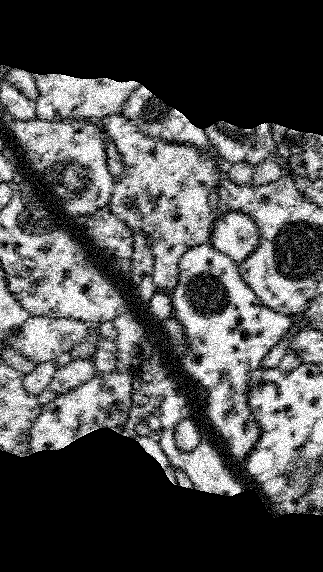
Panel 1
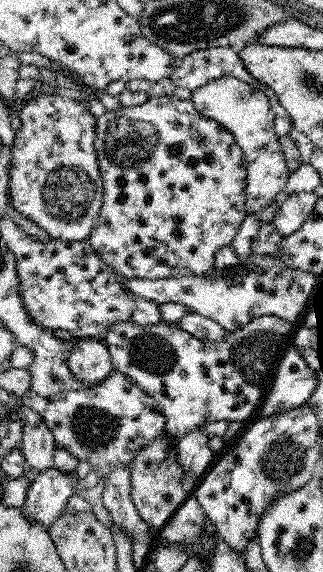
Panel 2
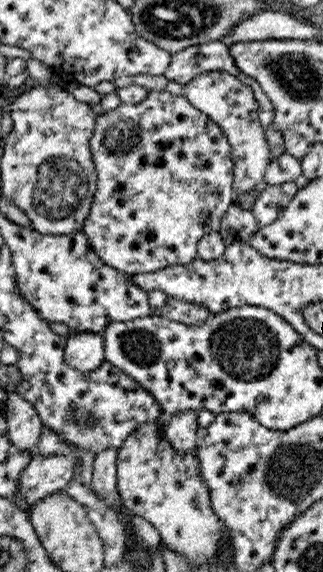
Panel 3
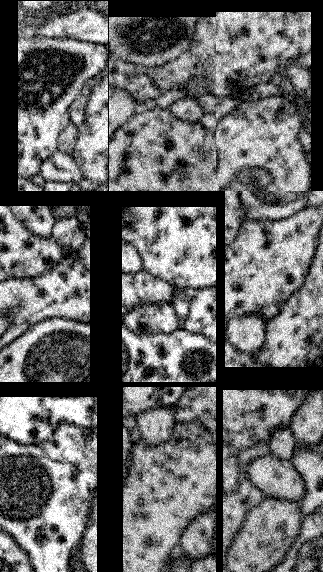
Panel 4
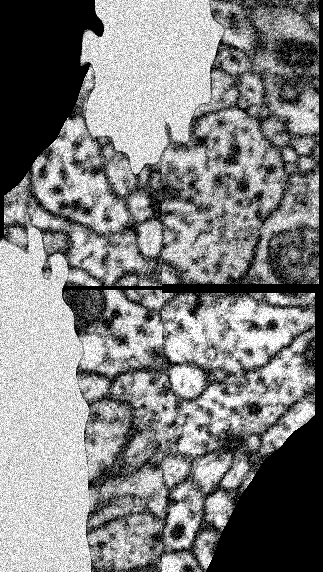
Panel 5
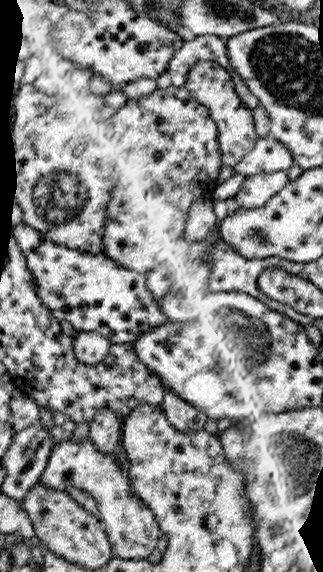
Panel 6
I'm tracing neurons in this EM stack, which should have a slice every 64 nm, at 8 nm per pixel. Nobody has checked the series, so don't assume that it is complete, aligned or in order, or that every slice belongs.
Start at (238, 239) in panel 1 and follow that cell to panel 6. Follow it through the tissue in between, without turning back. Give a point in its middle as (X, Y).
(89, 347)

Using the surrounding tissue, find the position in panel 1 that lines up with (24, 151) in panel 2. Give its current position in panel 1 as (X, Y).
(35, 128)

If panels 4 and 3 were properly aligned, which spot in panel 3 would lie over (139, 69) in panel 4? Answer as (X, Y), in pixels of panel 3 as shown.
(184, 52)

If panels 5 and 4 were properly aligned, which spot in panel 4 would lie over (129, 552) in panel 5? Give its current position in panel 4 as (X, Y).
(272, 538)

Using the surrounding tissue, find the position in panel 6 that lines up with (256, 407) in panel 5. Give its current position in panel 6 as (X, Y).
(18, 338)

